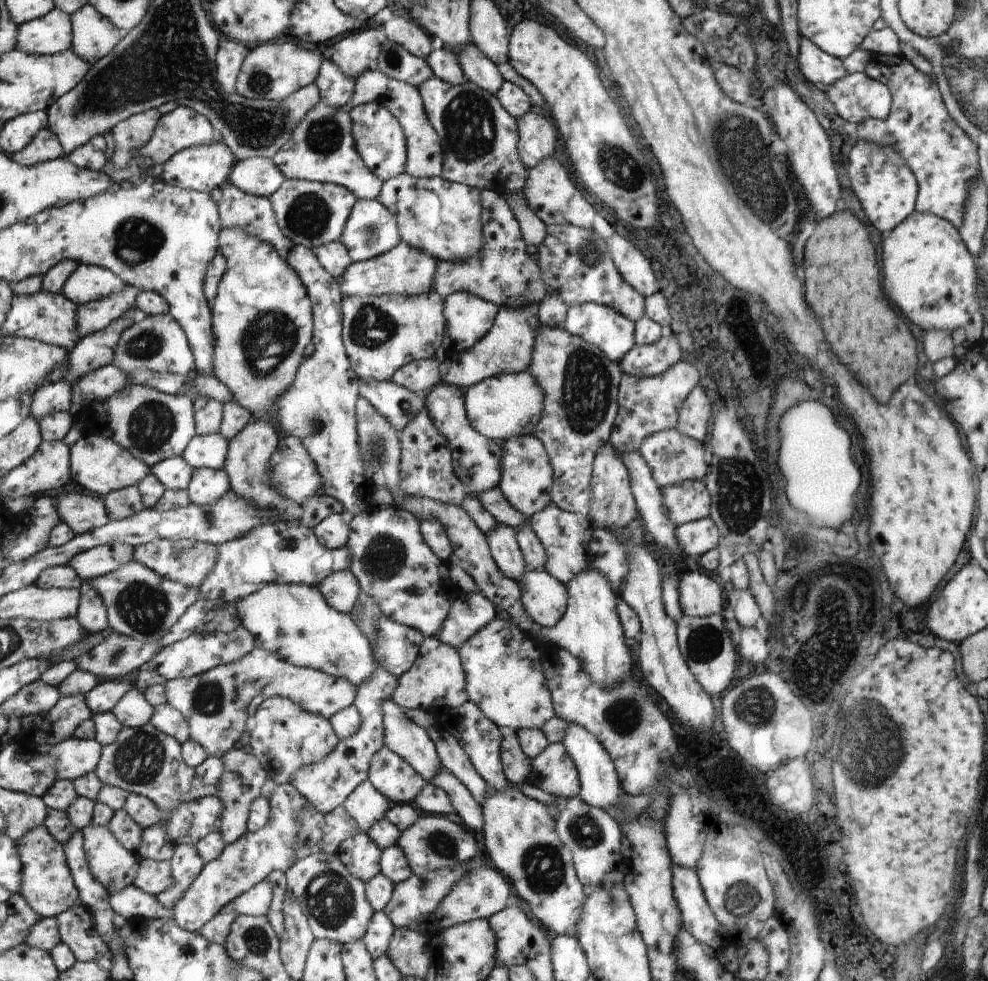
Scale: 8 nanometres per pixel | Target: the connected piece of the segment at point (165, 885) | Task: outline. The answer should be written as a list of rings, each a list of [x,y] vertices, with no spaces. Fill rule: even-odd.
[[[142,859],[140,860],[133,885],[157,897],[173,885],[173,878],[170,872],[171,866],[169,861],[156,862],[150,859]]]

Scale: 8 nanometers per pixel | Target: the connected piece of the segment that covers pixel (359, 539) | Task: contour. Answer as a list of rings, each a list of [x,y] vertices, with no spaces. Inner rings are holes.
[[[370,506],[356,513],[349,522],[349,540],[345,547],[349,552],[349,571],[359,582],[361,590],[378,603],[382,614],[396,622],[415,628],[425,637],[434,637],[446,620],[452,600],[459,590],[449,580],[448,568],[444,560],[426,544],[420,522],[411,512],[396,506],[377,508]]]

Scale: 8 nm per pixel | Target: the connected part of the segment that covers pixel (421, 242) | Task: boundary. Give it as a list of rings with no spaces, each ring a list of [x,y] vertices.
[[[404,172],[384,181],[380,195],[375,198],[396,218],[401,240],[412,248],[422,249],[439,262],[461,261],[475,257],[484,244],[481,235],[481,190],[444,180],[442,177],[418,178]]]

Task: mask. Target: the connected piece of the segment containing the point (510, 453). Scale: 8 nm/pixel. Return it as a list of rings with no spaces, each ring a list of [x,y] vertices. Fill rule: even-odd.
[[[532,434],[520,435],[501,442],[501,444],[503,446],[503,460],[499,489],[516,510],[527,517],[534,516],[551,503],[554,475],[545,446]]]

